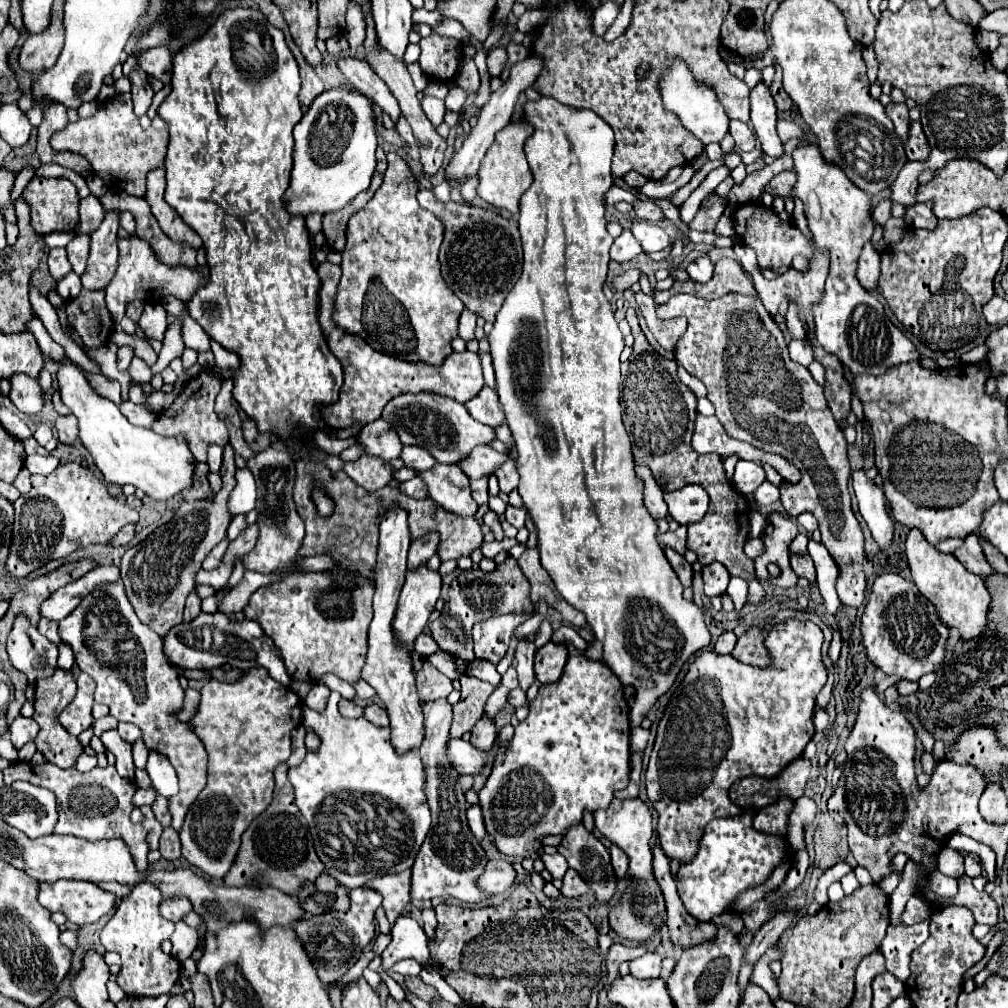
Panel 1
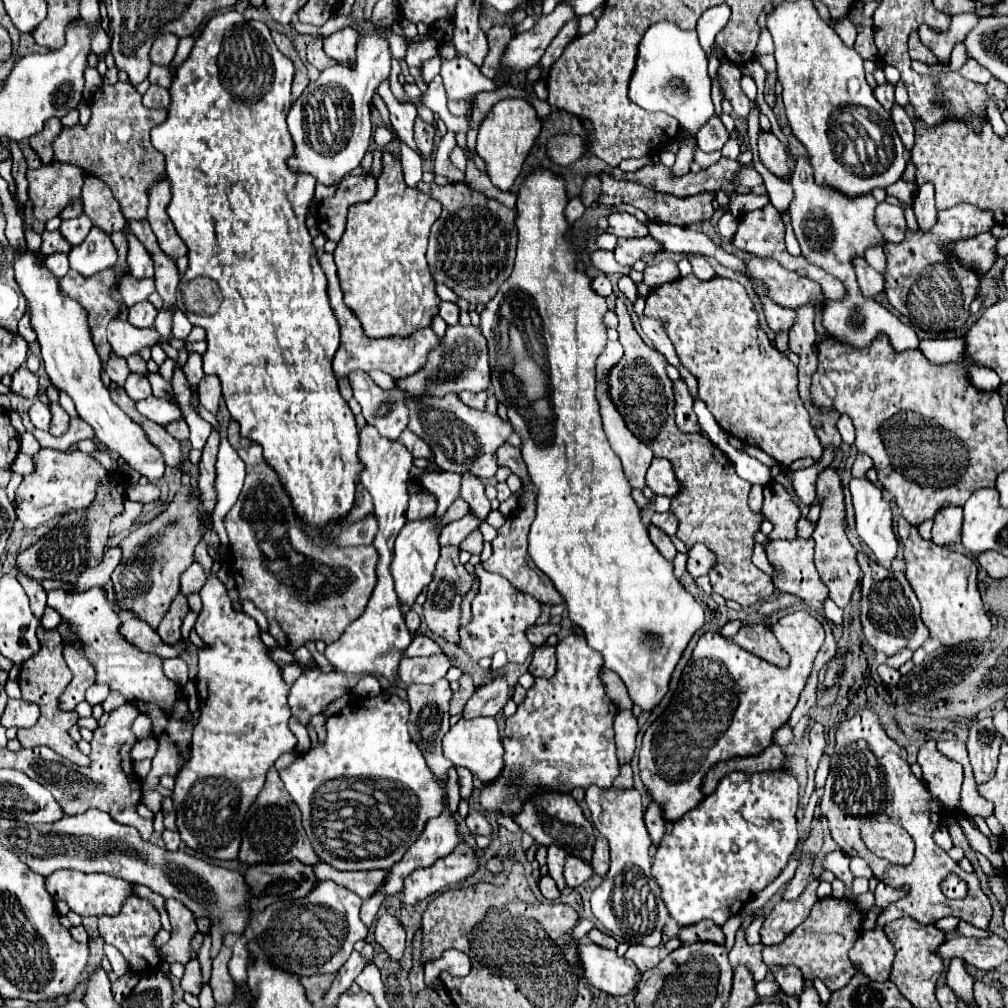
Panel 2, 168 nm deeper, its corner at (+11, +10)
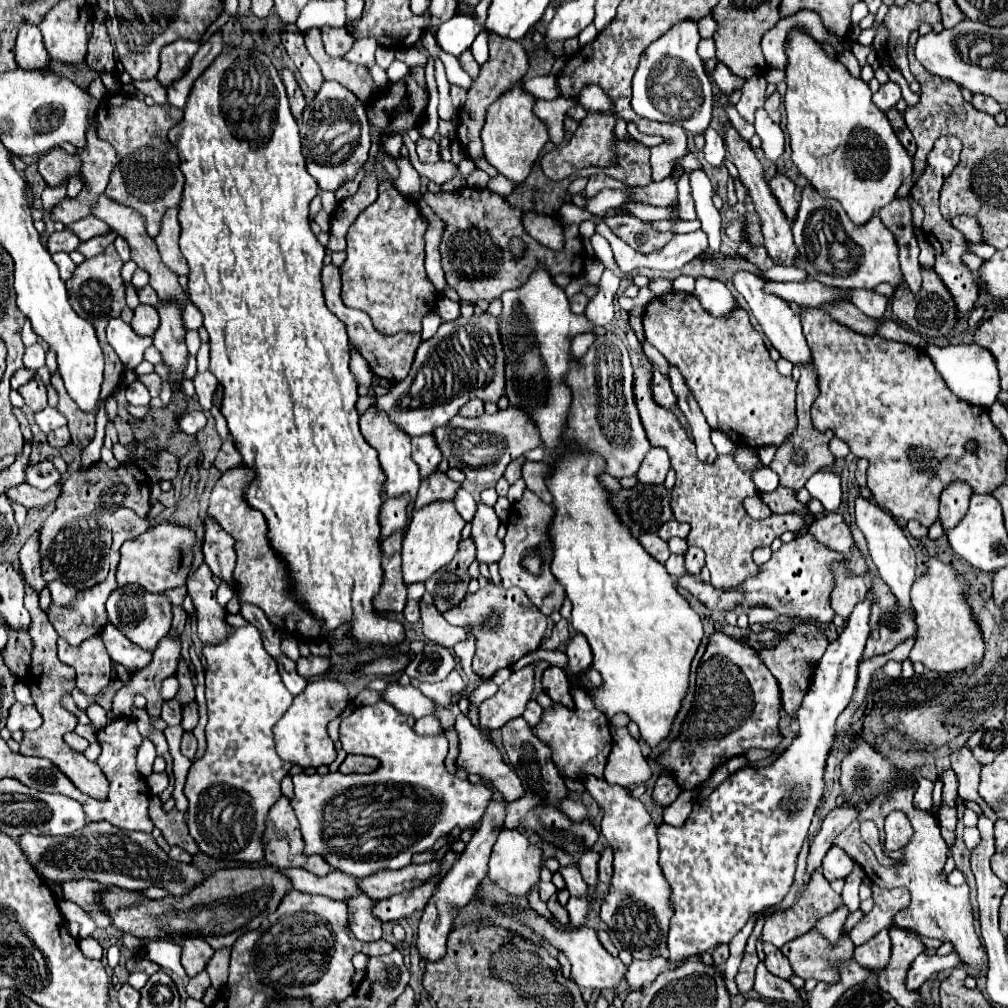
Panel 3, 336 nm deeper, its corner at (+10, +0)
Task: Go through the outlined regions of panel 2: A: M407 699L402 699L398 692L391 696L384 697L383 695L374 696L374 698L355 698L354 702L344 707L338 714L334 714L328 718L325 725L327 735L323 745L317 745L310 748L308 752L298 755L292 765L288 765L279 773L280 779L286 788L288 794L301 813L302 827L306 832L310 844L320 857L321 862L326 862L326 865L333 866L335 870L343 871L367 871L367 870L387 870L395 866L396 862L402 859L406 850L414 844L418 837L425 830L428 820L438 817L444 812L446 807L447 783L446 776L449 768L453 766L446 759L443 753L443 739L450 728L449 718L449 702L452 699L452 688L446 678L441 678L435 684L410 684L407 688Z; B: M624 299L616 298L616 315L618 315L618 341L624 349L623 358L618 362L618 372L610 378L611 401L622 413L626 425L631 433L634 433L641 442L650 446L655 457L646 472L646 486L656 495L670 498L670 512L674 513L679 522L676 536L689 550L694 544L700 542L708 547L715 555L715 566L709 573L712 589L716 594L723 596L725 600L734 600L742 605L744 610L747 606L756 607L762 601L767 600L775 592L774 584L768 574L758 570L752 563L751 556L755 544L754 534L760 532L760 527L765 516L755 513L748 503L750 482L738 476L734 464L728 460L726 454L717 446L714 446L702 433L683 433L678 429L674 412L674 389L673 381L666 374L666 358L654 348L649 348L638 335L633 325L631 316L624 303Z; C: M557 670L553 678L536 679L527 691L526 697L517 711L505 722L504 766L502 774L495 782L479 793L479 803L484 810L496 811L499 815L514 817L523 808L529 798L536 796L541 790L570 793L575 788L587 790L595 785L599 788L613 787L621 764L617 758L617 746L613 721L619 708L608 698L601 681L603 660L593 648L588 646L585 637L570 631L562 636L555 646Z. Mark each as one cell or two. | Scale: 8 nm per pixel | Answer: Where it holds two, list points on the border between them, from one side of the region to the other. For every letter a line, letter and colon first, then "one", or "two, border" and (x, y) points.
A: two, border (407, 699), (406, 723), (409, 736), (421, 749), (427, 766), (440, 778), (446, 776)
B: two, border (655, 457), (665, 457), (670, 462), (673, 474), (679, 483), (679, 492), (671, 499)
C: one

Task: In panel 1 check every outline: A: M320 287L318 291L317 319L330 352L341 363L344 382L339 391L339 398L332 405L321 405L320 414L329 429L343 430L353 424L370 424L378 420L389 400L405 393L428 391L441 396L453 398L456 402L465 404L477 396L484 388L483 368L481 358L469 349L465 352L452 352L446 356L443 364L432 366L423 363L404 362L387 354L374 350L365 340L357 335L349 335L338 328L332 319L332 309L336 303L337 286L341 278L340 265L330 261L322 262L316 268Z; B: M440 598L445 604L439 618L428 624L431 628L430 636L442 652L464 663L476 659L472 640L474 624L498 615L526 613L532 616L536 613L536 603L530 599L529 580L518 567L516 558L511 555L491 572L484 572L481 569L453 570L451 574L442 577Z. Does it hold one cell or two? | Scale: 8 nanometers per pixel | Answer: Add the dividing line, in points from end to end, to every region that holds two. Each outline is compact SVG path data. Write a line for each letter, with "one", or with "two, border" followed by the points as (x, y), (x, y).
A: one
B: one

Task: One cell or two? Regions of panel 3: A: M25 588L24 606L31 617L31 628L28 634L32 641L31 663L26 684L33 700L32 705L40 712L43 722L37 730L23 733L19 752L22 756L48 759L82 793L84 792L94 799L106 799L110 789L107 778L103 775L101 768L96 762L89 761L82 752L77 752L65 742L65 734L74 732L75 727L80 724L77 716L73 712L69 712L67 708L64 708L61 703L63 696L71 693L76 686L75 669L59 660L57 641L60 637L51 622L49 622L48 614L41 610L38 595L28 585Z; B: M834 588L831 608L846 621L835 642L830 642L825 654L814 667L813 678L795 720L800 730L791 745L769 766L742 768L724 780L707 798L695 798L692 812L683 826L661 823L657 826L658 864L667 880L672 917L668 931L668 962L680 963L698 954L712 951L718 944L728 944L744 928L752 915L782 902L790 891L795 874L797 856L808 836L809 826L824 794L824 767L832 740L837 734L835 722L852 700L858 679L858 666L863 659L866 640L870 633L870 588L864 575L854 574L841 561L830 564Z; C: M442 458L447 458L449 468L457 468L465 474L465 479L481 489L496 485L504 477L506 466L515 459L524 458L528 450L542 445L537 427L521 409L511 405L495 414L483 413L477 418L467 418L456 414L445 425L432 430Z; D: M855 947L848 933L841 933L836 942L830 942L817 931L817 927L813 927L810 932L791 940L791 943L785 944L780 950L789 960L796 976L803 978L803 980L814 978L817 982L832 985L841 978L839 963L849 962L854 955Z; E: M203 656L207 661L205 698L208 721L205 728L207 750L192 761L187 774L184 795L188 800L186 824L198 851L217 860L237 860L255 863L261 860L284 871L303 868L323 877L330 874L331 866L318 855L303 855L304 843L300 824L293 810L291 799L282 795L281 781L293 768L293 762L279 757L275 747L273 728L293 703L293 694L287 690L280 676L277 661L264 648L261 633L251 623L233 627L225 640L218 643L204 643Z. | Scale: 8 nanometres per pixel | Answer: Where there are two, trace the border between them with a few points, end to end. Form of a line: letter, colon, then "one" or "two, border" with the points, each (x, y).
A: one
B: two, border (868, 591), (866, 596), (852, 609), (846, 621)
C: one
D: one
E: two, border (282, 795), (269, 808), (264, 819), (261, 834), (262, 859)

